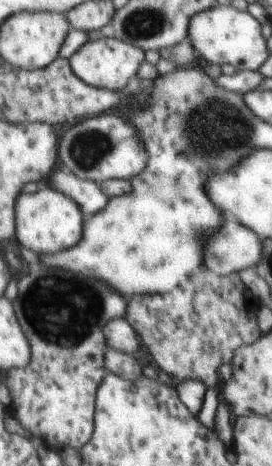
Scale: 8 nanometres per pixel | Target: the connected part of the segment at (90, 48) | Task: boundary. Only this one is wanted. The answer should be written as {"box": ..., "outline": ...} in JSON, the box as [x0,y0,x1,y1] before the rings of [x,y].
{"box":[68,37,145,91],"outline":[[[106,37],[86,41],[68,60],[73,73],[82,82],[98,88],[124,91],[126,86],[136,82],[138,67],[145,59],[141,47],[117,38]]]}

